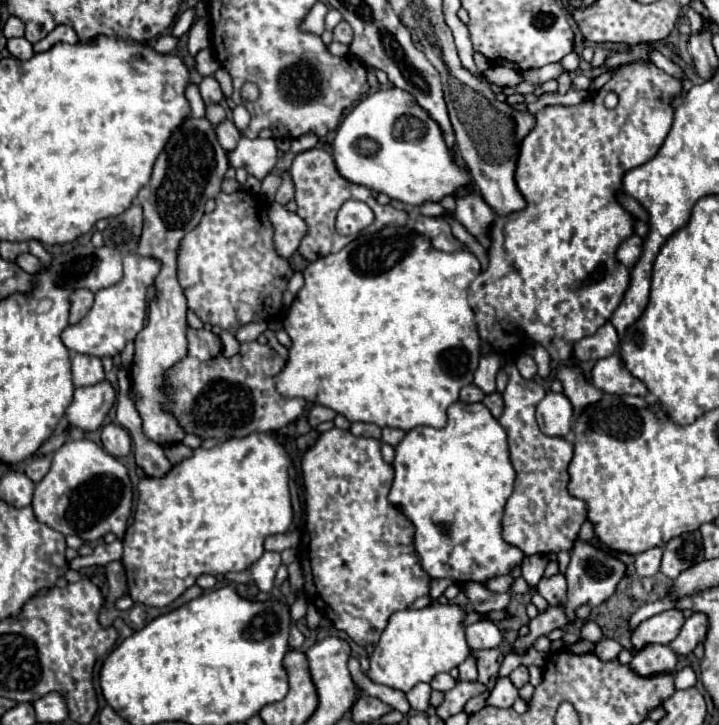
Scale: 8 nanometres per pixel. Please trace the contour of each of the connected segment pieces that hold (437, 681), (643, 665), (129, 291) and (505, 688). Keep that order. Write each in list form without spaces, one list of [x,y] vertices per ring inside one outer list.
[[[436,674],[436,676],[432,678],[432,682],[430,682],[430,686],[432,686],[434,690],[440,690],[440,692],[446,692],[446,690],[454,688],[454,684],[456,684],[456,680],[454,680],[450,674]]]
[[[650,644],[642,648],[638,654],[634,654],[630,662],[634,674],[642,678],[672,674],[674,666],[676,666],[676,654],[670,650],[670,646],[660,646],[660,644]]]
[[[128,254],[124,258],[124,278],[108,288],[96,292],[94,306],[78,322],[68,326],[62,332],[62,342],[70,352],[90,354],[98,358],[114,358],[122,352],[124,344],[142,330],[146,318],[146,288],[154,282],[154,276],[160,270],[160,262],[154,258],[142,258],[138,254]]]
[[[500,678],[488,698],[488,704],[498,708],[510,708],[516,698],[518,698],[518,688],[510,682],[510,678]]]

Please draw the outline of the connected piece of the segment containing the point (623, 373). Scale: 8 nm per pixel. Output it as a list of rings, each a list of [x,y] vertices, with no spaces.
[[[618,354],[602,358],[596,362],[596,366],[590,372],[592,386],[602,390],[604,394],[636,394],[636,396],[646,396],[646,386],[634,378],[624,366]]]

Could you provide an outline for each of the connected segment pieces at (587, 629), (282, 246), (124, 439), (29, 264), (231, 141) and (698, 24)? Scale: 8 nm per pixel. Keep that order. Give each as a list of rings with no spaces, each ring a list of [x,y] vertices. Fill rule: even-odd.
[[[588,620],[588,622],[584,624],[584,628],[582,628],[582,638],[588,640],[588,642],[592,642],[592,644],[598,644],[598,642],[602,640],[602,630],[600,630],[600,626],[598,626],[596,622]]]
[[[276,202],[270,204],[268,218],[274,228],[274,248],[278,256],[288,260],[296,252],[302,236],[306,234],[306,224],[298,214],[288,212],[284,206]]]
[[[108,424],[104,426],[102,430],[102,446],[108,454],[112,454],[114,458],[122,458],[130,452],[130,446],[132,446],[132,440],[128,436],[128,432],[122,428],[122,426],[114,426],[114,424]]]
[[[24,253],[18,256],[16,264],[20,266],[25,272],[29,274],[35,274],[41,268],[41,263],[38,258],[30,253]]]
[[[222,120],[218,126],[216,126],[216,136],[218,136],[218,142],[220,142],[220,146],[226,150],[226,152],[230,152],[236,144],[238,144],[238,140],[240,140],[240,130],[234,126],[234,122],[232,120]]]
[[[692,6],[686,8],[686,16],[688,16],[688,20],[690,20],[692,32],[694,32],[694,34],[700,34],[700,32],[702,32],[702,16],[700,16]]]

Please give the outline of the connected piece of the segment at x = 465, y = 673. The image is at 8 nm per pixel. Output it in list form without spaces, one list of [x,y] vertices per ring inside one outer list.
[[[466,658],[466,660],[458,666],[458,672],[460,672],[460,680],[464,680],[464,682],[474,682],[474,680],[476,680],[476,662],[474,662],[474,658]]]

